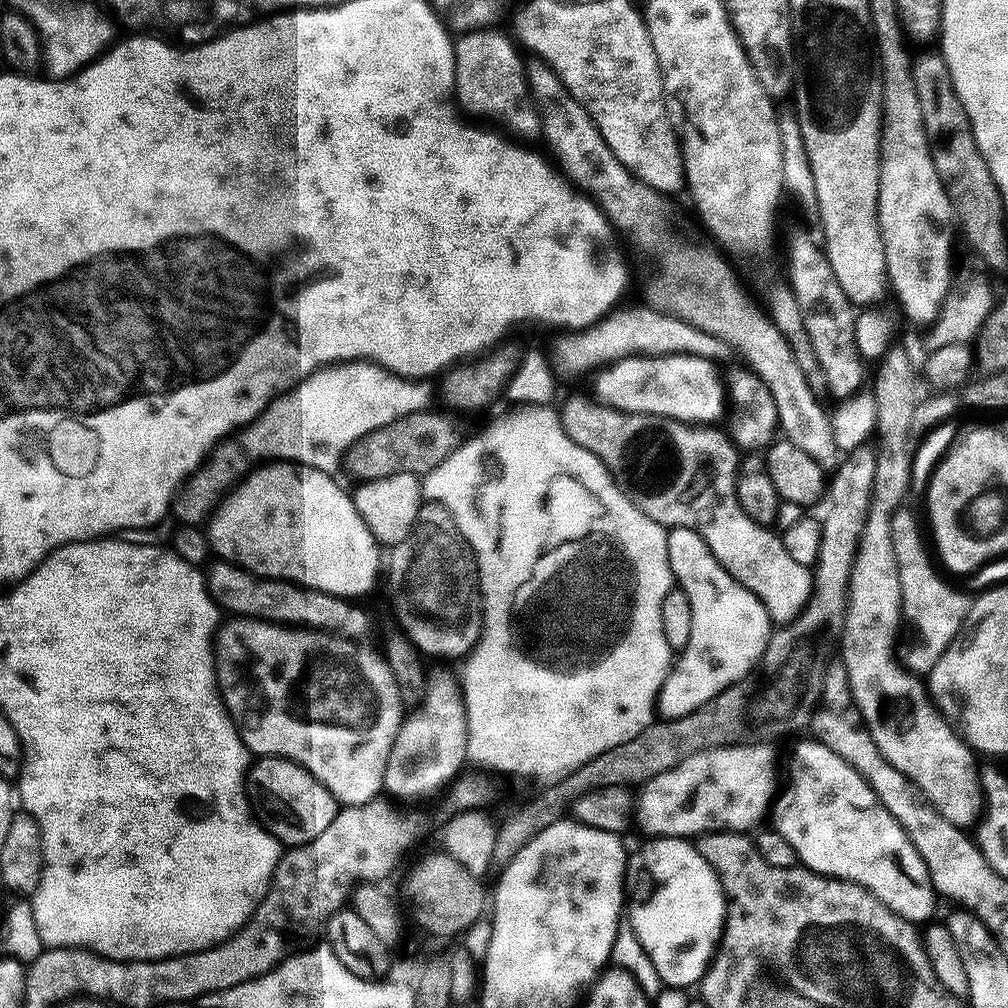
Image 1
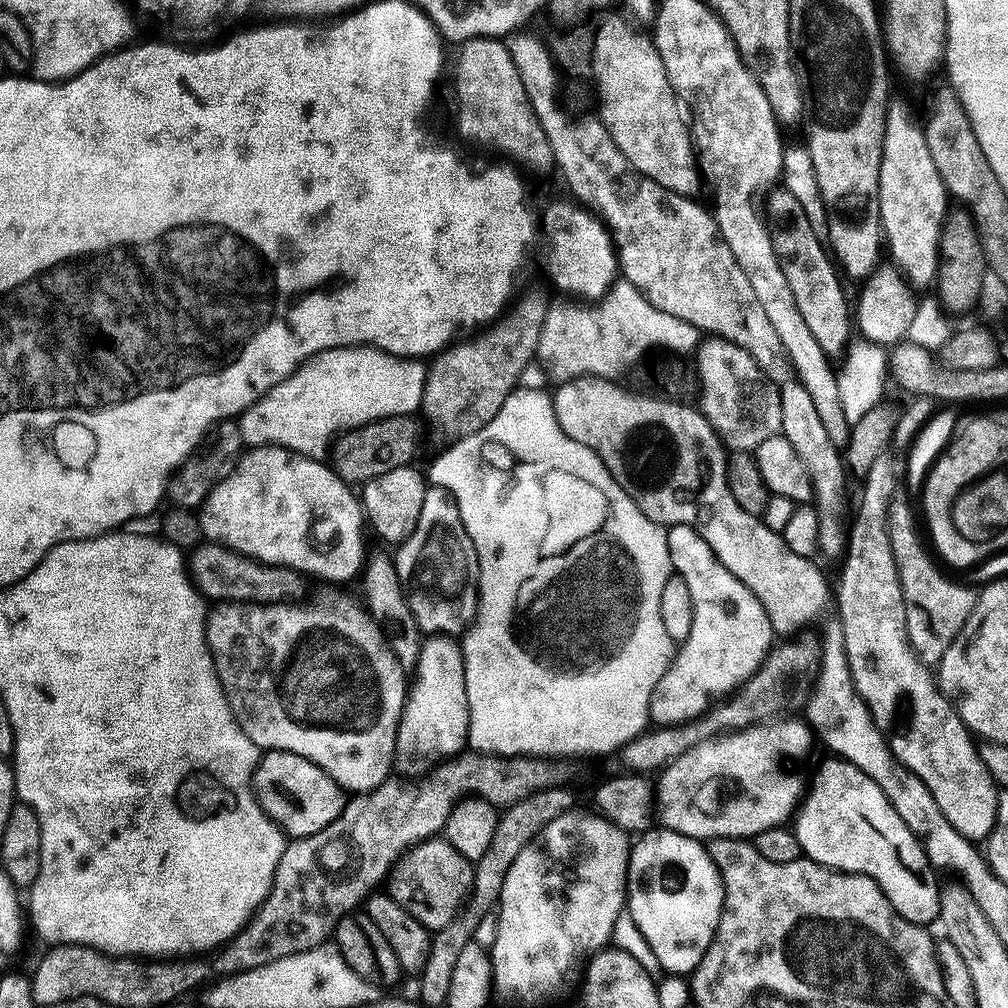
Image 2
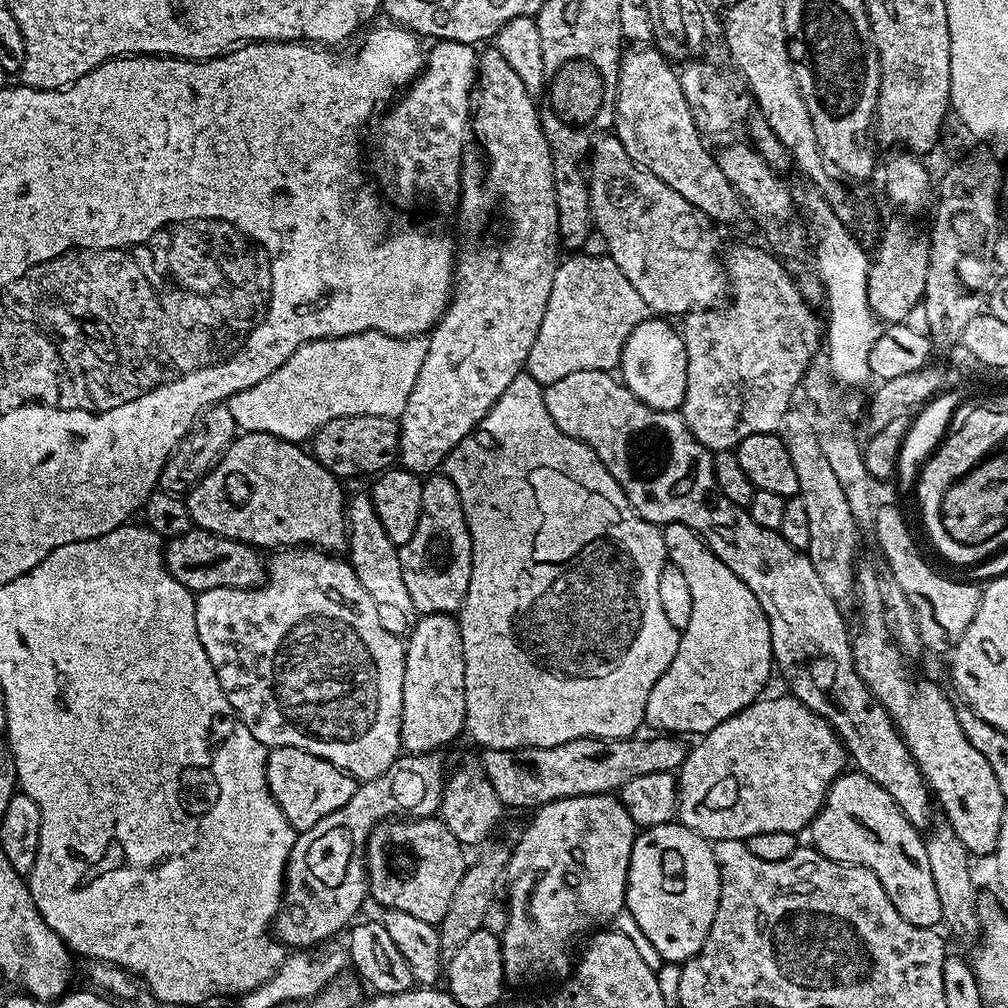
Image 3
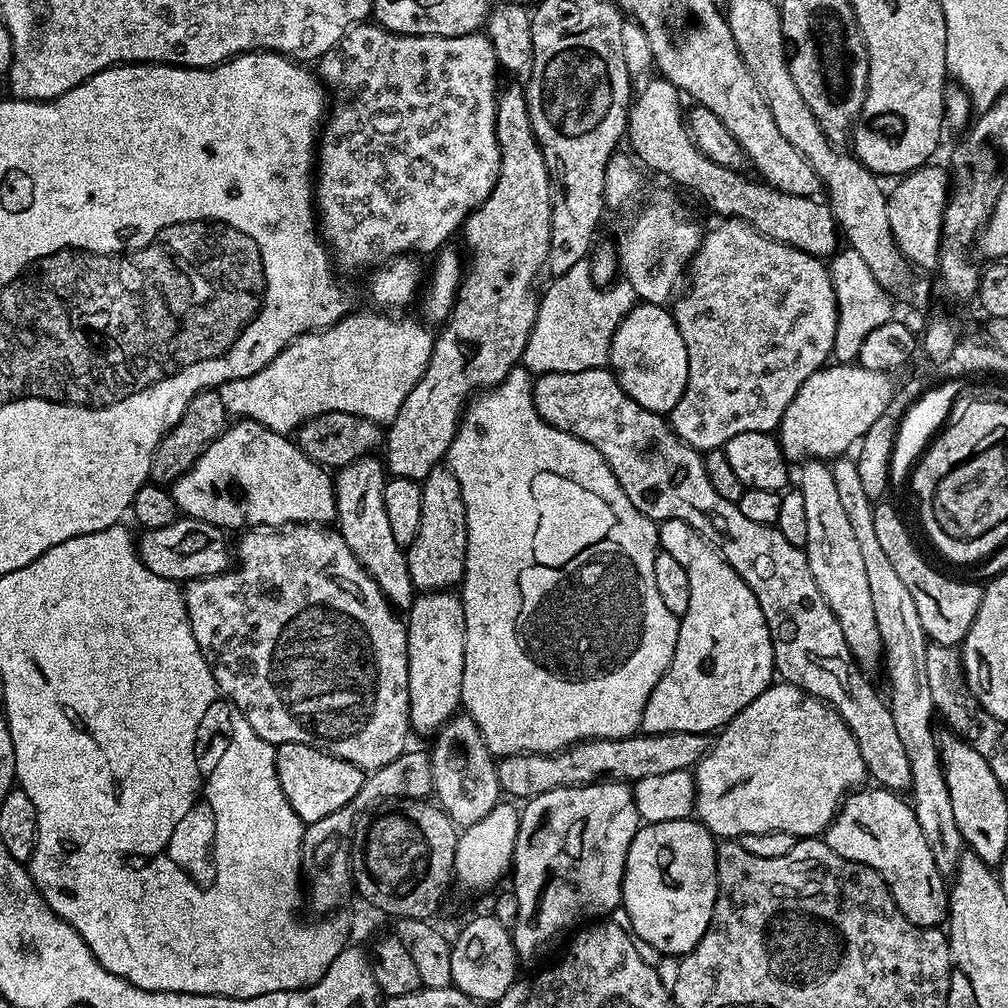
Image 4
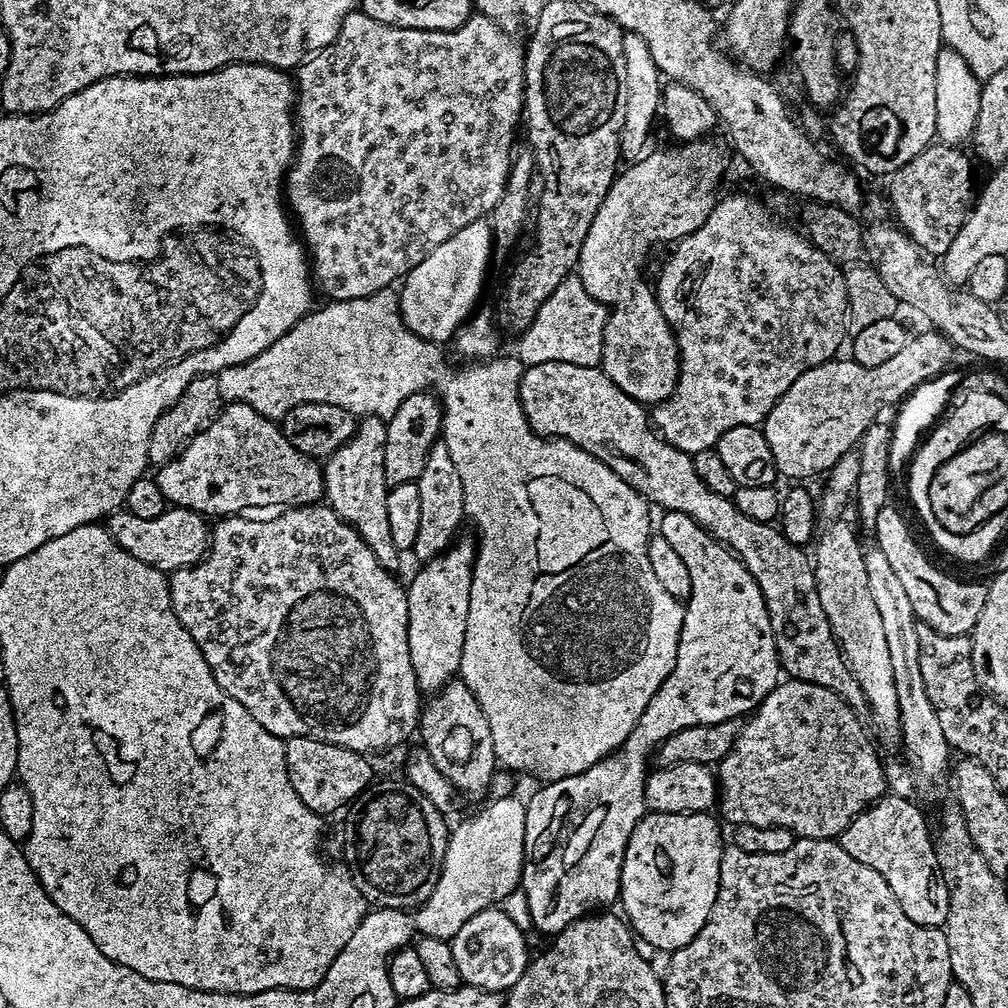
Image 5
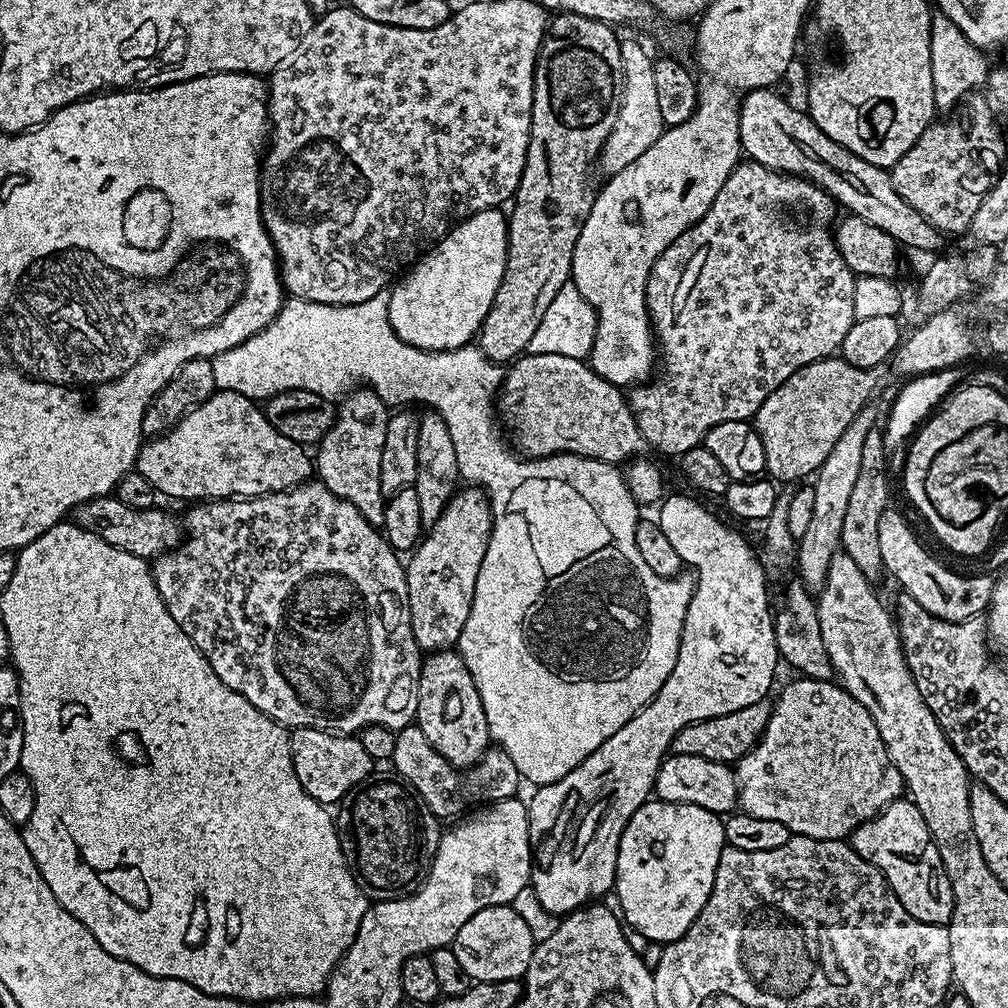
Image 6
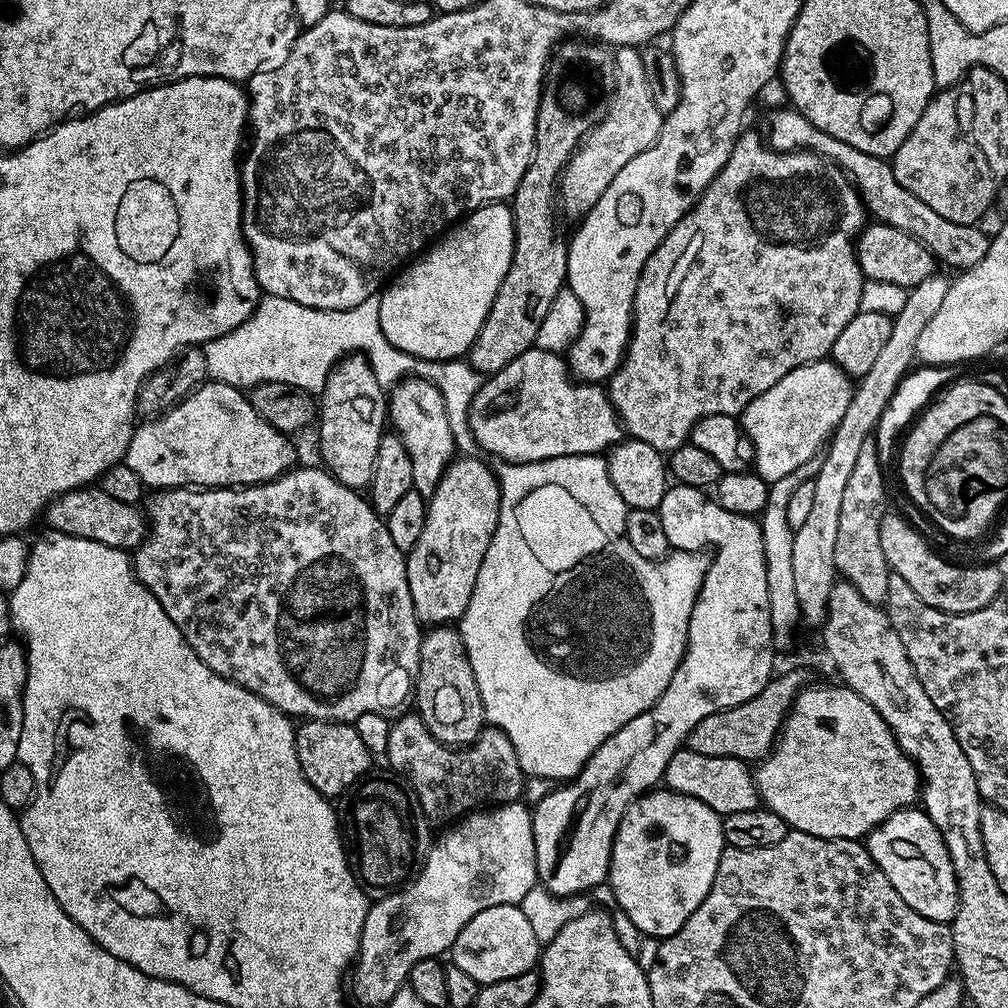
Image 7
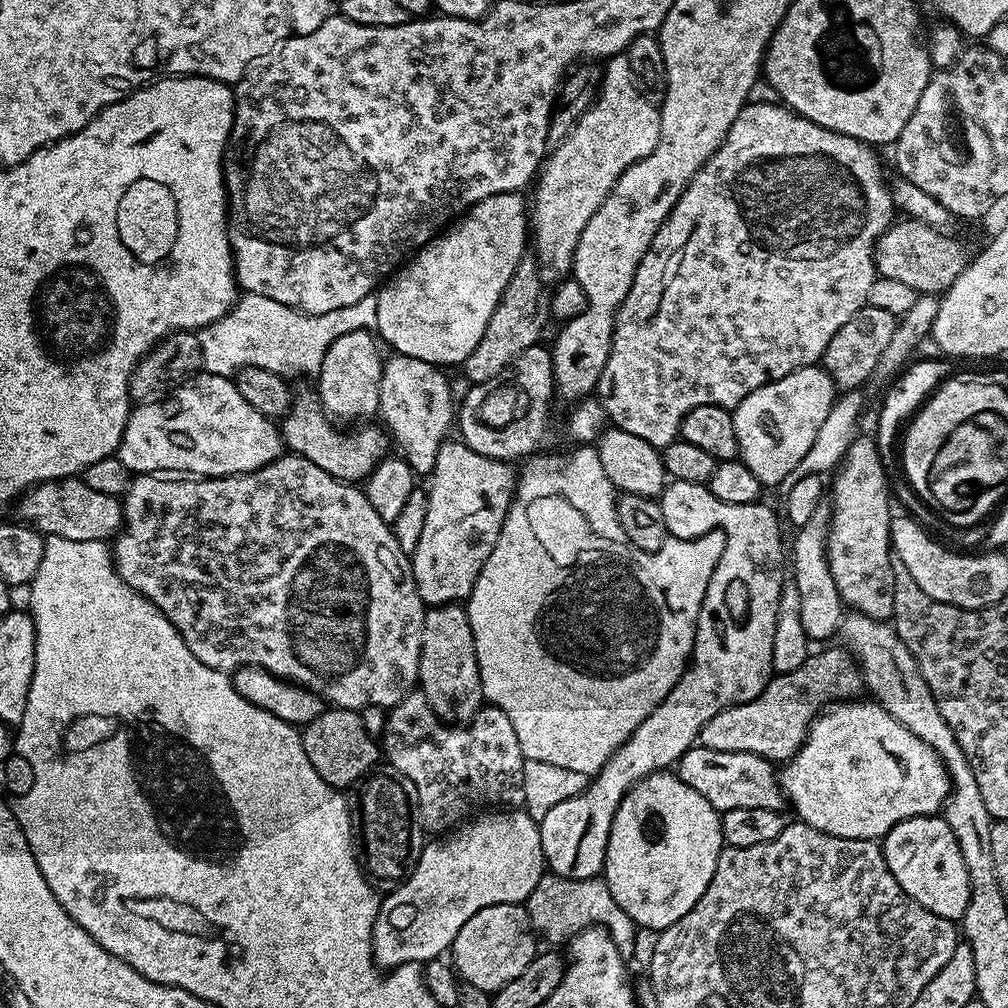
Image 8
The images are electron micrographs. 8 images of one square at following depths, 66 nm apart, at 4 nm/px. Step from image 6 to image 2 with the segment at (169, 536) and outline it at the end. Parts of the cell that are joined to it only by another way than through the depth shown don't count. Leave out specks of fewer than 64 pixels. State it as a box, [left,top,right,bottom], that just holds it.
[186,542,298,602]

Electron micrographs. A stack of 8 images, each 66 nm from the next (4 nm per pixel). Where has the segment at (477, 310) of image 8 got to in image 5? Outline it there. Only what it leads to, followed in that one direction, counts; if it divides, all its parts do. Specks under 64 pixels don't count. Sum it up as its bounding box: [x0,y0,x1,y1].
[399,218,492,341]

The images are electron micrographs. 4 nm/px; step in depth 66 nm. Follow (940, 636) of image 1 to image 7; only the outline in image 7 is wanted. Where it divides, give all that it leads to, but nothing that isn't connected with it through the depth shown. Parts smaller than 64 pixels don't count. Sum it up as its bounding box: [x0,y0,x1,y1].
[878,510,1004,612]

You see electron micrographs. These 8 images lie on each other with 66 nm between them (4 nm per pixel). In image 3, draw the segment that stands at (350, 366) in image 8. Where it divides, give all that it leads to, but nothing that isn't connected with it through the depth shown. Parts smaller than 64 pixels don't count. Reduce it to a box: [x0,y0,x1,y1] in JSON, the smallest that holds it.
[346,491,418,638]

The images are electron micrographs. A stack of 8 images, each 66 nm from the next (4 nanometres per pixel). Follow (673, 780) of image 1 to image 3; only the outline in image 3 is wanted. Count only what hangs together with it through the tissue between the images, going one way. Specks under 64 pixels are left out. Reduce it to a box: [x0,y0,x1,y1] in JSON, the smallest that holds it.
[678,694,846,842]

